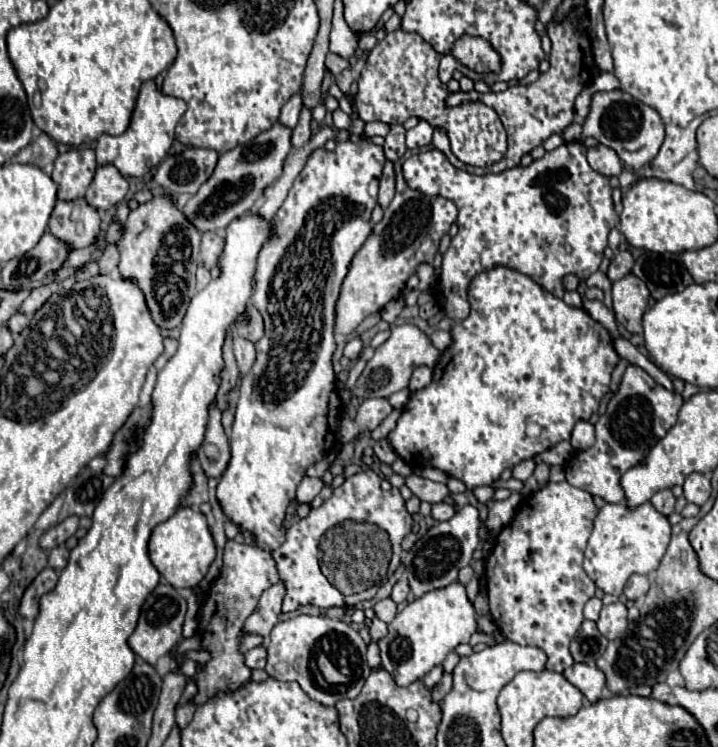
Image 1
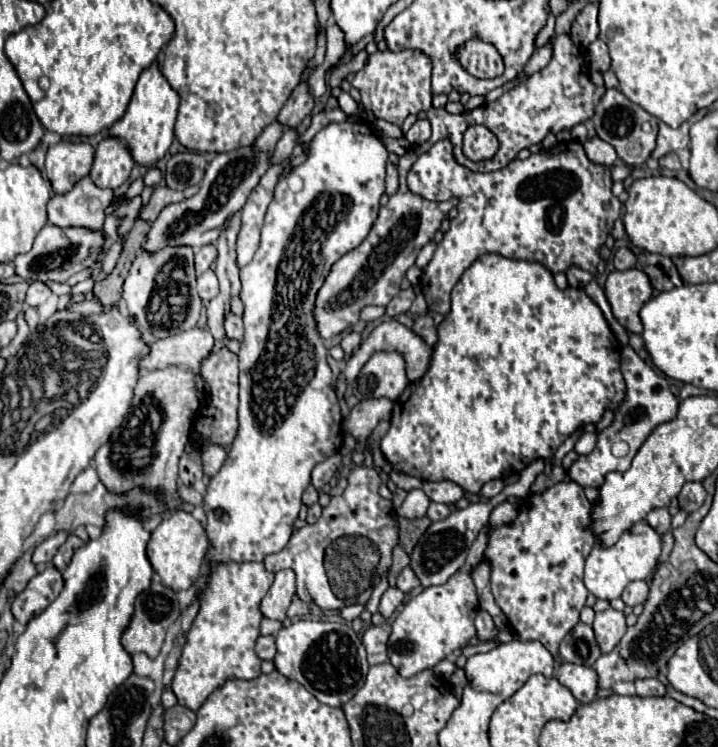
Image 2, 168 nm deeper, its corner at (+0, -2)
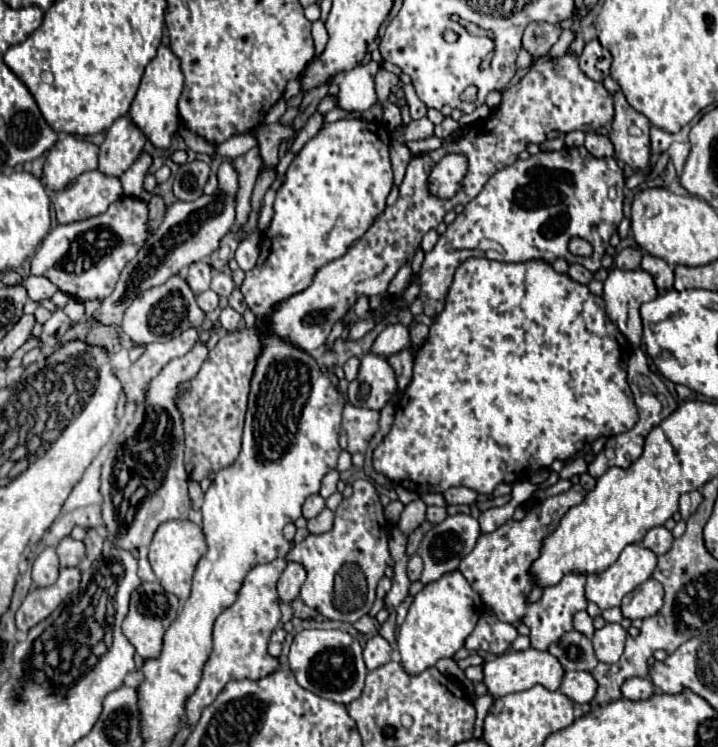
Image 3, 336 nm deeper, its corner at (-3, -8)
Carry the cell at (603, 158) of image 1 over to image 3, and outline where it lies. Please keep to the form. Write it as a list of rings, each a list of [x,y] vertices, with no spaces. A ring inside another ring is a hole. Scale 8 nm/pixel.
[[[588,132],[586,134],[586,142],[584,142],[586,150],[590,154],[594,154],[596,158],[606,158],[606,156],[614,156],[614,146],[610,142],[608,136],[596,134],[596,132]]]

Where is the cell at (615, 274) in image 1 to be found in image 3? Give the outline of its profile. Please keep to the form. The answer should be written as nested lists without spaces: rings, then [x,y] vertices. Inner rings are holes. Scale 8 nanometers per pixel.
[[[624,248],[620,254],[614,256],[614,266],[622,268],[622,270],[636,270],[636,268],[640,268],[640,258],[642,258],[640,250]]]

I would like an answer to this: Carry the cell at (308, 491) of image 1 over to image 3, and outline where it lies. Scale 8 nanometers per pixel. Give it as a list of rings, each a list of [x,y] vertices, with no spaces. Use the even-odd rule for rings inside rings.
[[[320,494],[308,496],[308,498],[306,498],[306,502],[302,504],[302,516],[304,516],[306,520],[310,520],[310,518],[318,516],[324,508],[326,508],[326,504],[324,504],[324,498],[322,498]]]

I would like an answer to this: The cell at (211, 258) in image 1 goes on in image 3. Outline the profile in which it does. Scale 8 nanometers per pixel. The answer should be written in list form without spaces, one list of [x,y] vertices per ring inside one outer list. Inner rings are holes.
[[[198,260],[186,268],[184,278],[186,278],[188,286],[192,288],[192,292],[204,292],[210,286],[212,270],[210,270],[210,266],[206,266],[206,260]]]

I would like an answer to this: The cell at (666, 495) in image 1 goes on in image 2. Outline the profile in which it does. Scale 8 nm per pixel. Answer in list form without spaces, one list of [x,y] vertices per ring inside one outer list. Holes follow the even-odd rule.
[[[655,508],[655,510],[651,510],[645,520],[647,520],[659,534],[663,534],[665,530],[671,528],[671,514],[669,514],[667,508]]]

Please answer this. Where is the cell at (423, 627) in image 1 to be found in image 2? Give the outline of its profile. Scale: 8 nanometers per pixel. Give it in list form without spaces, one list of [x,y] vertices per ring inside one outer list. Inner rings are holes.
[[[455,572],[447,584],[425,588],[421,594],[411,598],[403,612],[391,624],[389,636],[389,662],[395,670],[411,678],[423,670],[433,668],[437,662],[453,654],[455,650],[469,644],[475,630],[475,614],[479,610],[473,578],[467,572]]]

